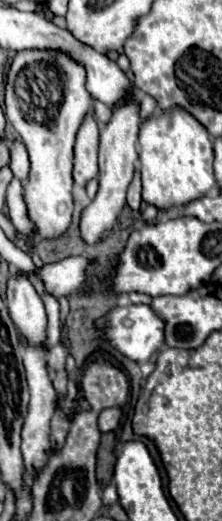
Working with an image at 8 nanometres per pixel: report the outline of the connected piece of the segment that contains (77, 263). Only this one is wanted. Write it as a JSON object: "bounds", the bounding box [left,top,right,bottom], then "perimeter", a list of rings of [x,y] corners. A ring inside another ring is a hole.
{"bounds":[38,257,88,297],"perimeter":[[[68,257],[68,259],[62,259],[62,261],[58,261],[58,263],[44,265],[38,273],[40,273],[40,277],[44,279],[46,289],[48,289],[54,297],[60,297],[60,295],[68,295],[68,293],[80,293],[82,281],[86,279],[86,273],[84,273],[86,265],[88,265],[88,259],[86,259],[86,257]]]}

